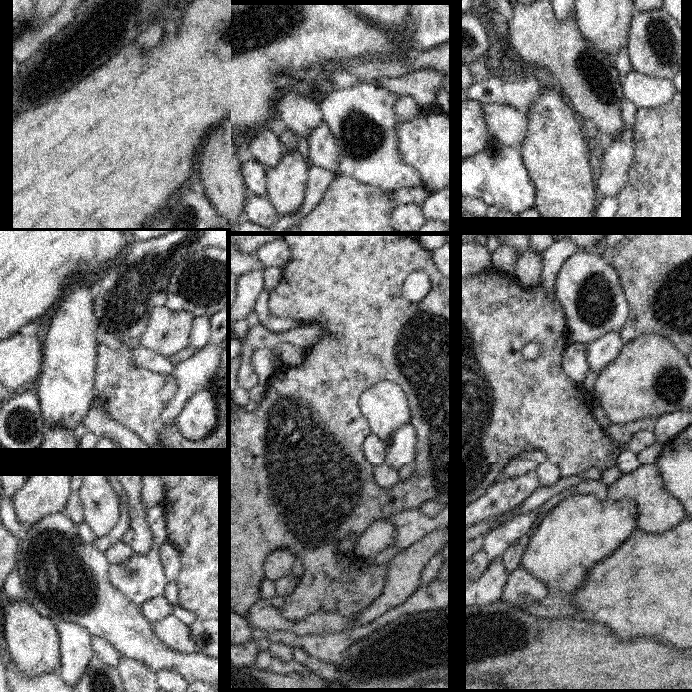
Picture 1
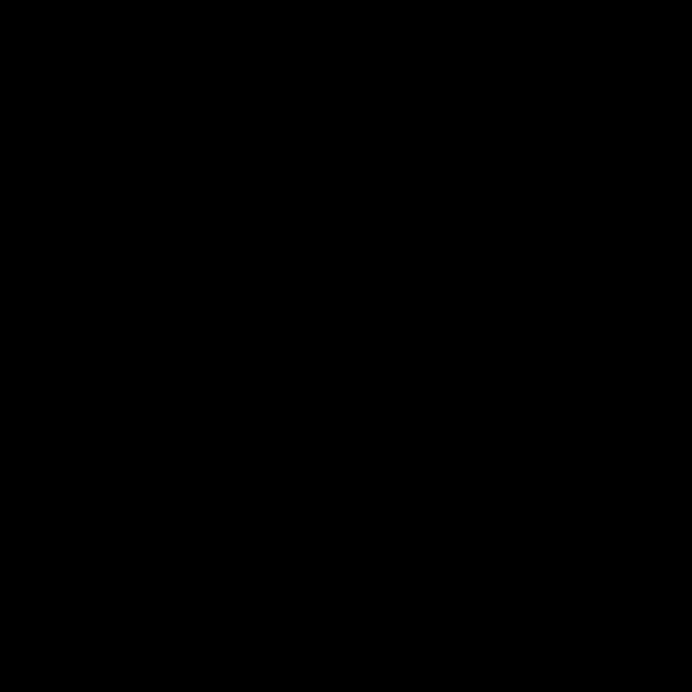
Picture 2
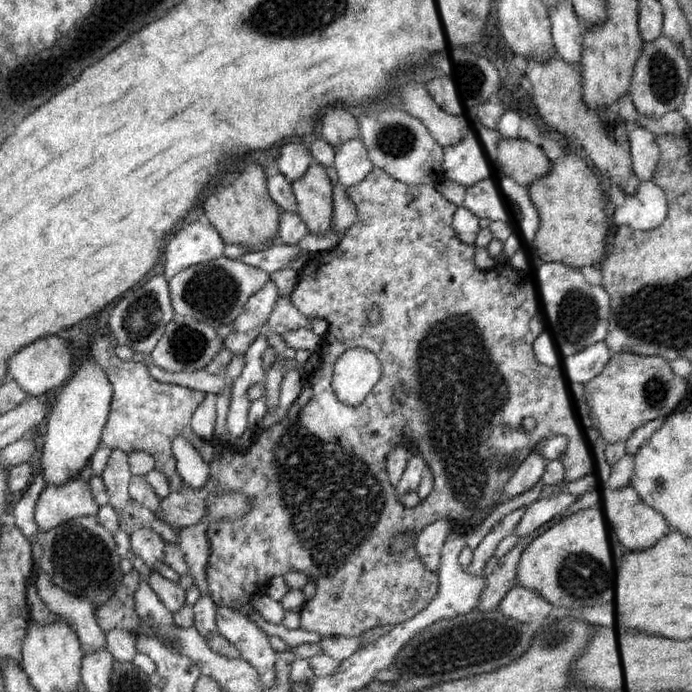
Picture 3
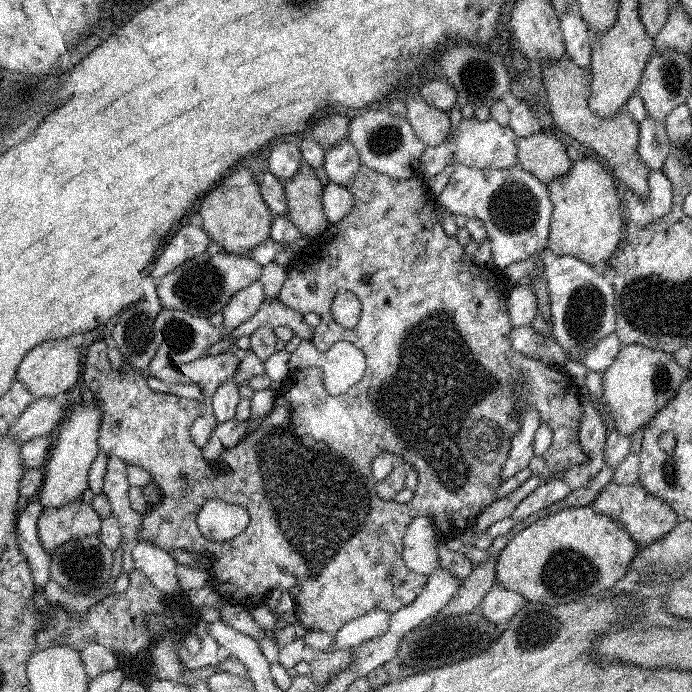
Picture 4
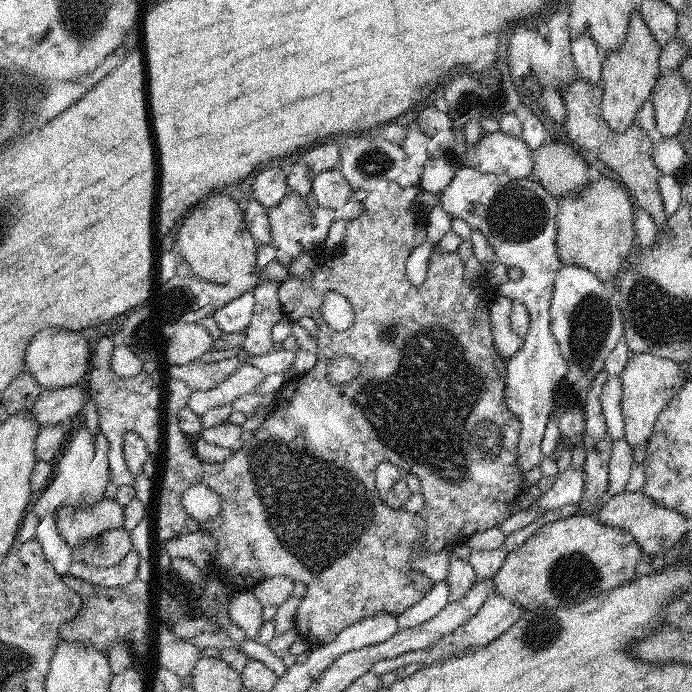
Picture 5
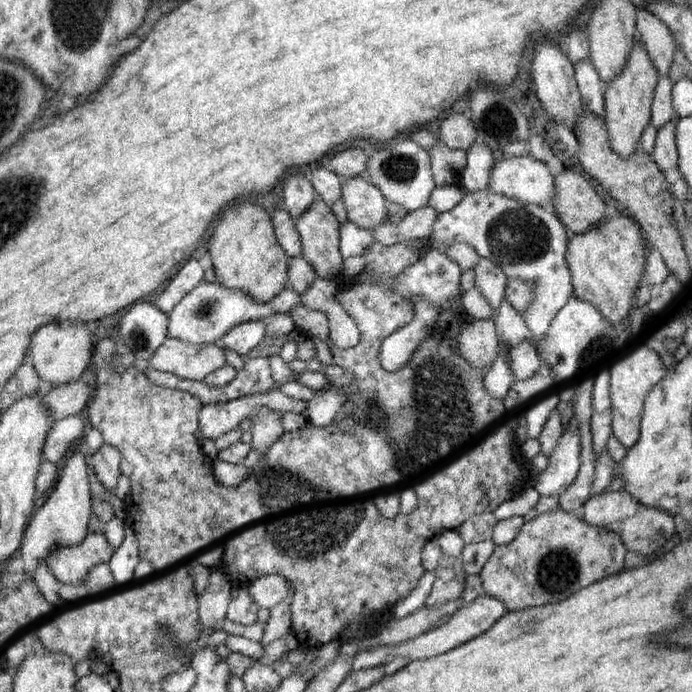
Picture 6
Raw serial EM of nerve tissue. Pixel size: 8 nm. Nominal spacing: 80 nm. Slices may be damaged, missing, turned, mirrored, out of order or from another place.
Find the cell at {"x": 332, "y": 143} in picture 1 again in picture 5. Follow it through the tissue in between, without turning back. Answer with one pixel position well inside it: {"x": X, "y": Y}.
{"x": 331, "y": 190}

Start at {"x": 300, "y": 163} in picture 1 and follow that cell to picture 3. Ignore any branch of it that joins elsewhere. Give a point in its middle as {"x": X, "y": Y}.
{"x": 314, "y": 199}

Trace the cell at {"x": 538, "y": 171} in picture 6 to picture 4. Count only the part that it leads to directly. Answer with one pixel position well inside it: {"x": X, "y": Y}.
{"x": 481, "y": 146}

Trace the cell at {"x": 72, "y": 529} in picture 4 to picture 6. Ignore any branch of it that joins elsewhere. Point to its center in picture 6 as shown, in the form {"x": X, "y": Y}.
{"x": 70, "y": 565}

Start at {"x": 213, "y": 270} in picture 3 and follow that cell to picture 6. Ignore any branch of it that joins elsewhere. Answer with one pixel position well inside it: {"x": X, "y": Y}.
{"x": 210, "y": 311}

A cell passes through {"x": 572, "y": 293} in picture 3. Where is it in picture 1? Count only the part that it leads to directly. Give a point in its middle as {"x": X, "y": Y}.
{"x": 589, "y": 288}

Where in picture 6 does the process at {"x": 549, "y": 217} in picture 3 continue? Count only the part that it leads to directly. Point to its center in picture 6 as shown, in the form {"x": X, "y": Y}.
{"x": 605, "y": 267}

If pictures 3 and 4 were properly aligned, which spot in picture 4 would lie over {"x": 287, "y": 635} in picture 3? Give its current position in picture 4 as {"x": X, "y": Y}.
{"x": 286, "y": 646}

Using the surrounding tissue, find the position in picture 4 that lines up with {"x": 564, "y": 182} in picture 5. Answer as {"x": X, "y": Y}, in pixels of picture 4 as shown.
{"x": 558, "y": 179}

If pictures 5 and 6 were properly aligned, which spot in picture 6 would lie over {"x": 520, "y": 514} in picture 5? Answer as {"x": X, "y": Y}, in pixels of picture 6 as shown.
{"x": 509, "y": 504}

